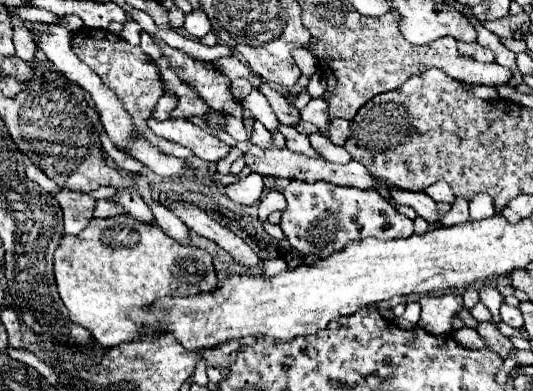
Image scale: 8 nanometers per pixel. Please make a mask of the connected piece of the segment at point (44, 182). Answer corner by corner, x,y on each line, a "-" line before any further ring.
29,164
27,168
25,168
25,172
27,172
27,178
29,180
33,180
33,182
37,182
43,190
47,190
49,194
57,194
57,192
61,192
61,188
59,188
59,184
55,184
41,168
35,168
35,164

